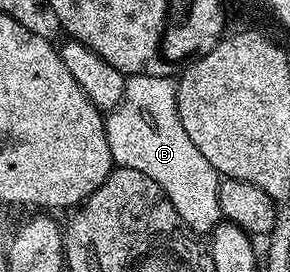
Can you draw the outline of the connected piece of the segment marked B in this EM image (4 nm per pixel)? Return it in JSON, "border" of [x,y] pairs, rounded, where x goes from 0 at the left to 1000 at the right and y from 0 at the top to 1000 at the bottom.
{"border":[[[452,276],[431,294],[421,364],[359,426],[369,533],[393,603],[507,636],[548,695],[603,754],[603,783],[669,857],[731,853],[766,816],[755,768],[762,658],[728,592],[672,548],[672,518],[645,504],[610,397],[610,309],[586,279]]]}

